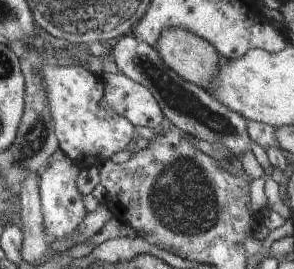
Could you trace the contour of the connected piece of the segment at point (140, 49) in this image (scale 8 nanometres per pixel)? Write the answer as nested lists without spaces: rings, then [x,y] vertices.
[[[133,33],[123,36],[123,39],[117,40],[109,48],[111,58],[116,62],[119,71],[151,90],[171,124],[175,124],[192,137],[225,145],[229,149],[230,158],[235,156],[238,159],[244,151],[250,149],[251,139],[246,130],[246,119],[215,99],[205,88],[186,80],[179,72],[169,67],[158,48],[137,38]]]

